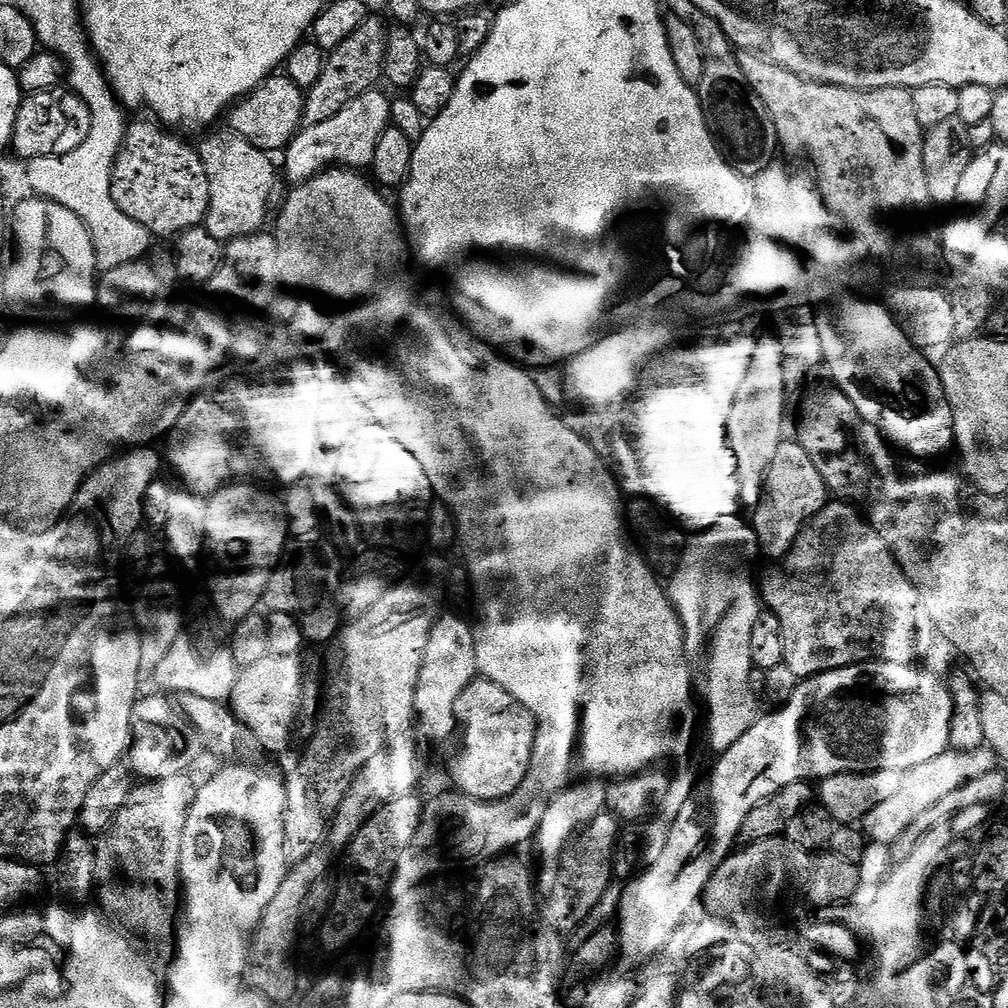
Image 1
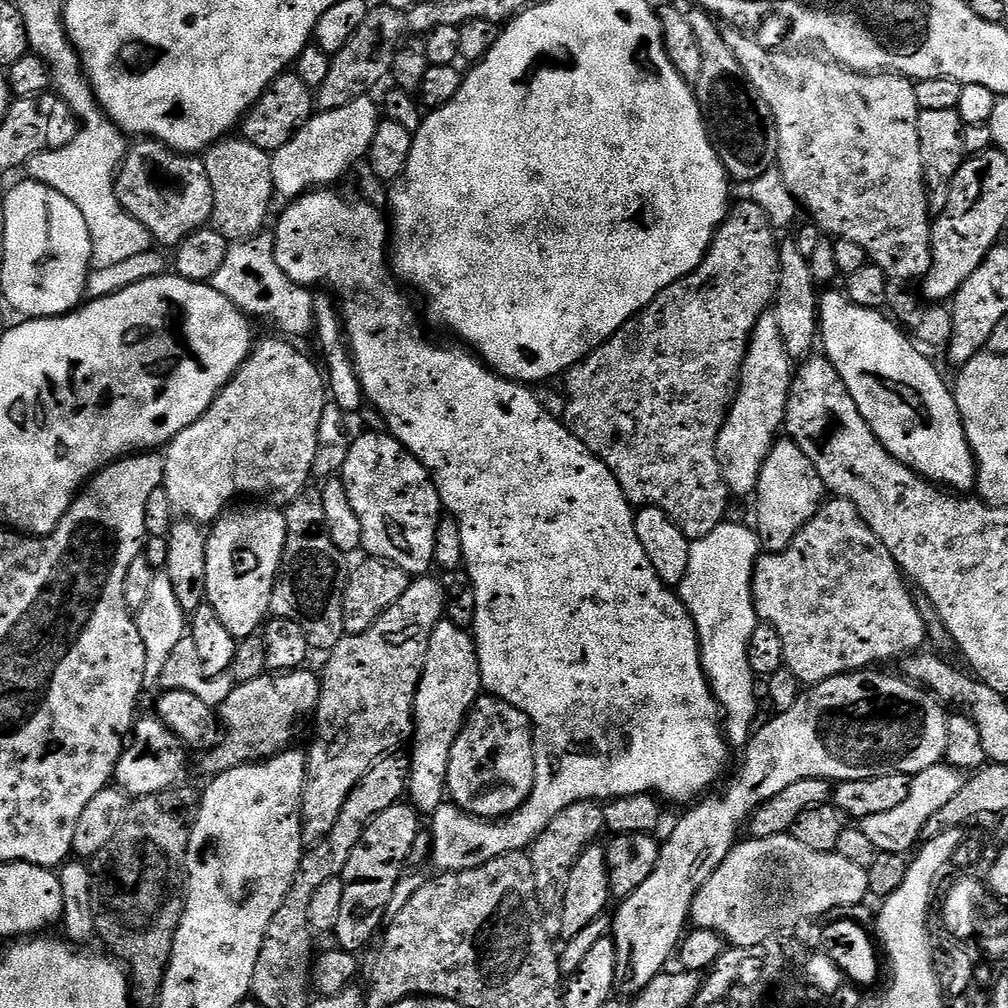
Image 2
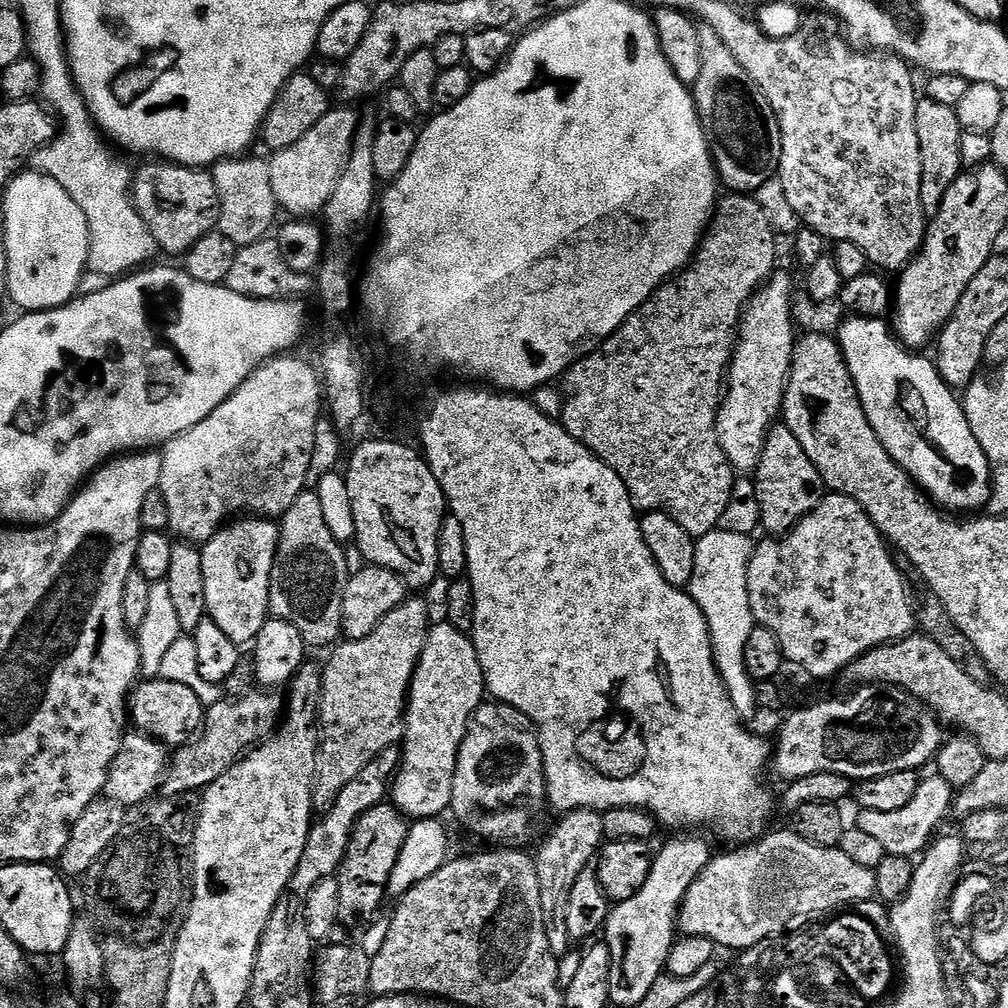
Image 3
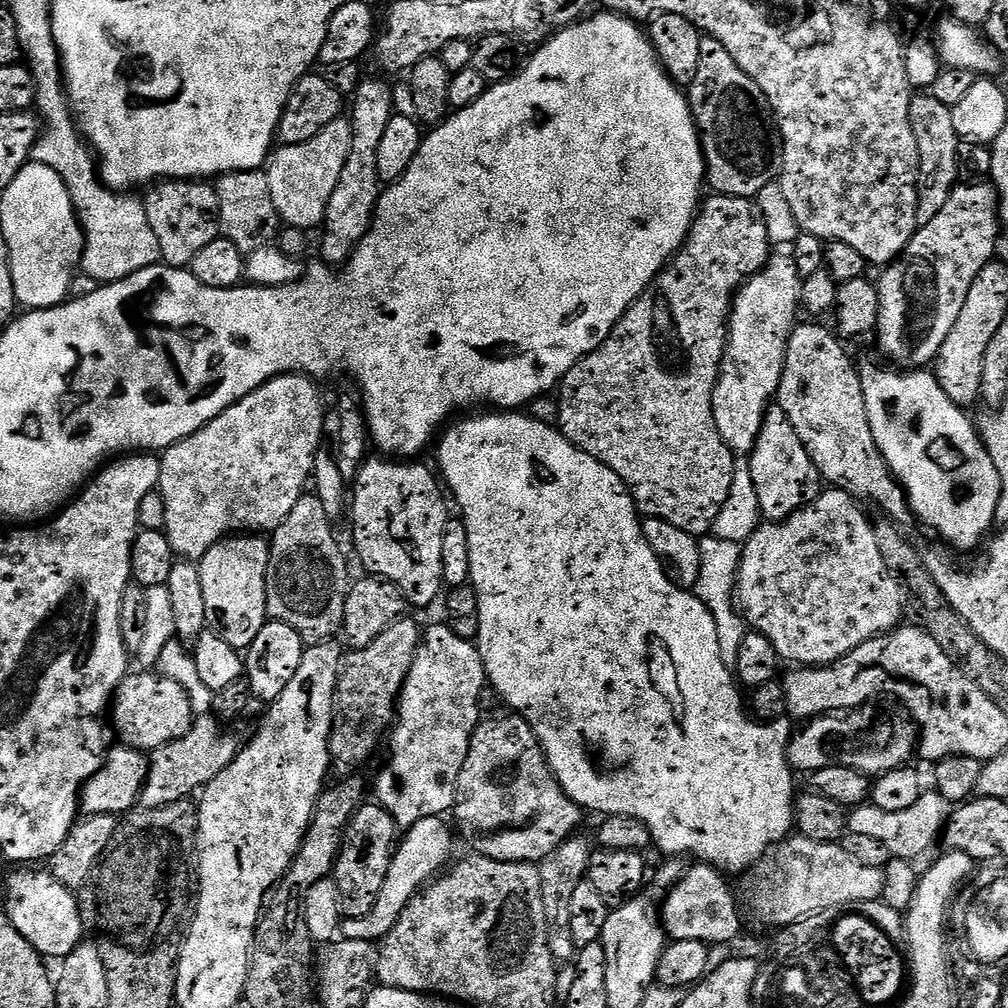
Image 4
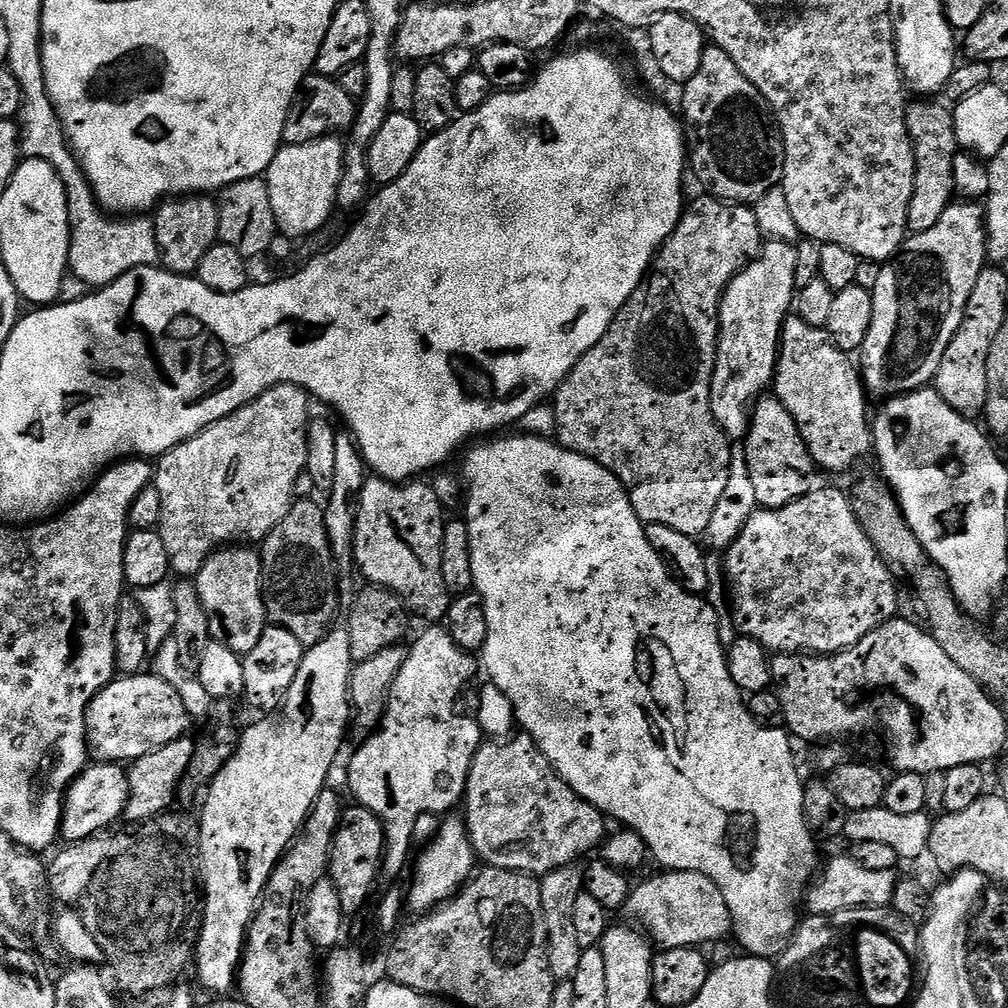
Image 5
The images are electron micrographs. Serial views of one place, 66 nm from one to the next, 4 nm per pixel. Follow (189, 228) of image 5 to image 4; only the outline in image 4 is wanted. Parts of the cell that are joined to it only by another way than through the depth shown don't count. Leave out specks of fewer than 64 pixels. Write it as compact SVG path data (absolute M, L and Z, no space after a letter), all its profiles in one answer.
M165 180L157 183L144 200L144 209L158 238L160 259L169 268L187 269L210 242L221 239L218 194L203 180Z

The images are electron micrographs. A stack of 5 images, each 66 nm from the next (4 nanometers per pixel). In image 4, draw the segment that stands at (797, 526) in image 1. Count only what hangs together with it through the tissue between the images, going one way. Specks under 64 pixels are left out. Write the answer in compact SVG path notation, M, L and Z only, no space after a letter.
M778 406L769 407L764 415L758 442L747 457L750 478L758 490L758 506L761 517L768 522L783 522L808 504L814 504L822 491L818 466L806 454L802 438L794 431L790 418Z

